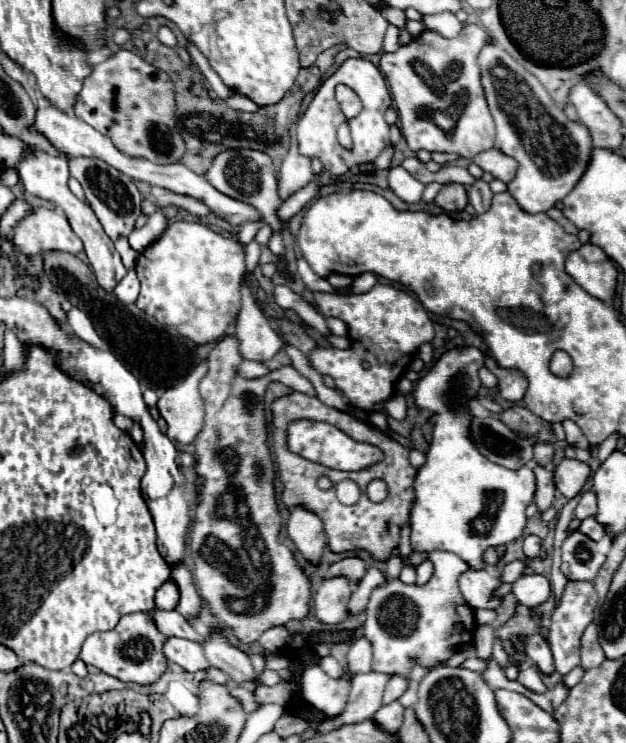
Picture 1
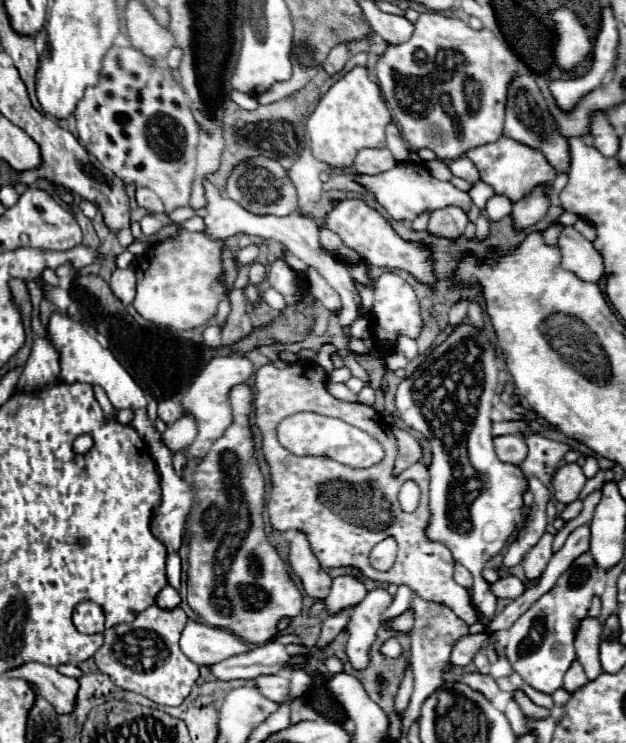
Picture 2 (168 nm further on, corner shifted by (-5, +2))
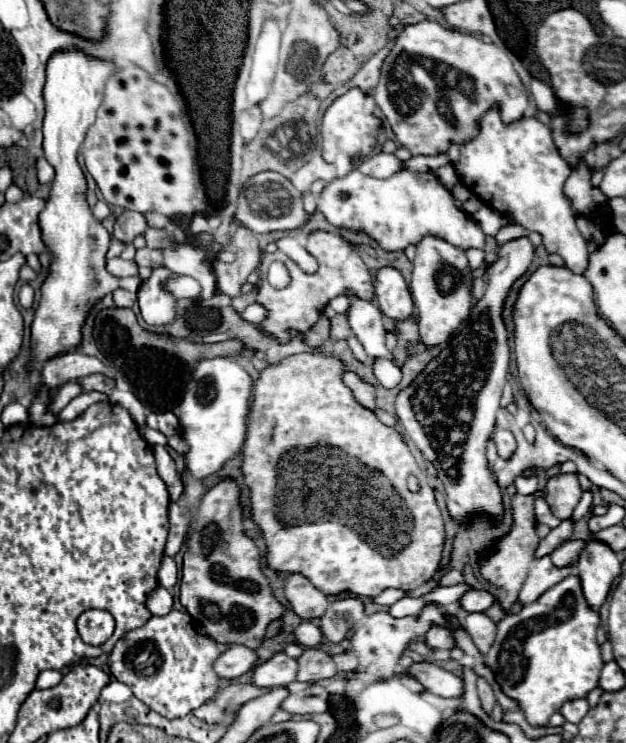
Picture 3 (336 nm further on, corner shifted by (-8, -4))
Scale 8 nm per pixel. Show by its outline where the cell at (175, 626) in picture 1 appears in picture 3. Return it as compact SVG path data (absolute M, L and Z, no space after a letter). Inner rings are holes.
M230 645L214 661L214 671L222 679L236 679L248 673L256 663L258 663L258 655L254 649L248 649L244 645Z

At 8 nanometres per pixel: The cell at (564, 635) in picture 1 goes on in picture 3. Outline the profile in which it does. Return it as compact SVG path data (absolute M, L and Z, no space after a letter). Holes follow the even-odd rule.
M580 697L580 699L570 699L570 701L566 701L566 703L562 705L560 713L566 717L566 721L578 723L578 721L588 713L588 709L590 709L588 701L586 701L584 697Z

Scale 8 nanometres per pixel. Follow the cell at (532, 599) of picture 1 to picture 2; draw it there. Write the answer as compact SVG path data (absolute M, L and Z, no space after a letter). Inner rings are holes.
M501 577L499 581L491 583L491 593L493 593L495 597L515 599L515 597L519 597L523 591L525 591L525 587L523 587L523 583L521 583L517 577Z

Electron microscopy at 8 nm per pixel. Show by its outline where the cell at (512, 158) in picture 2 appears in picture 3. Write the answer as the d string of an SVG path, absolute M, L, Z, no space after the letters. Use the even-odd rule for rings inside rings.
M490 109L484 115L480 135L472 143L460 145L460 163L456 165L460 181L476 197L500 211L506 219L528 231L540 233L546 251L558 253L572 273L582 275L588 267L590 253L586 249L586 239L576 227L572 207L562 193L570 171L570 165L558 155L546 125L536 117L524 117L504 125L496 109Z

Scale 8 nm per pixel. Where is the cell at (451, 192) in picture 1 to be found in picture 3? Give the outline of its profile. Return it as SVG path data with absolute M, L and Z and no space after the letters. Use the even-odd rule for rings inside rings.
M426 235L418 243L410 291L418 307L418 327L424 345L434 347L446 341L458 329L458 325L468 317L468 311L472 307L470 285L472 285L472 269L468 265L464 249L454 247L452 243L436 235Z

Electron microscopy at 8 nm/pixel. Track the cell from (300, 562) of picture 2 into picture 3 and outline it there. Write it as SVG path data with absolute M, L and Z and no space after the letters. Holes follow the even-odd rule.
M290 573L286 579L286 597L292 609L302 619L322 617L330 599L320 589L316 589L302 573Z

